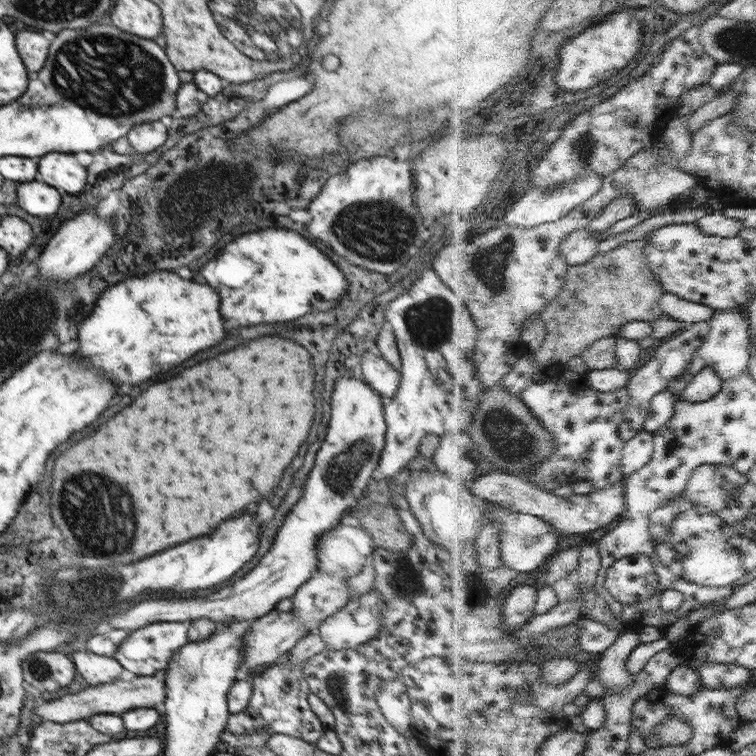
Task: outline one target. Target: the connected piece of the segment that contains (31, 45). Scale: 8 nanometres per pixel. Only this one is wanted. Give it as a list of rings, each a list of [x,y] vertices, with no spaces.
[[[21,27],[15,32],[15,45],[29,75],[42,70],[51,45],[42,32]]]

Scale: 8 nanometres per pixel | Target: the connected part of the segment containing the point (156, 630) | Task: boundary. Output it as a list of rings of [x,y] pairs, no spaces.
[[[156,622],[146,628],[138,628],[138,632],[130,634],[122,641],[115,652],[115,659],[137,676],[152,676],[158,670],[165,670],[171,658],[184,647],[188,641],[189,622]]]

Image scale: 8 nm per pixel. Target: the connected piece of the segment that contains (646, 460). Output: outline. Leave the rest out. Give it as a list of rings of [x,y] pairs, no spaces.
[[[646,428],[626,443],[623,454],[623,471],[625,476],[632,476],[640,472],[652,462],[655,453],[655,433]]]

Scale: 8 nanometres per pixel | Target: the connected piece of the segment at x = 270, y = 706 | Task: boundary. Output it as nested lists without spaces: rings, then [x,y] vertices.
[[[282,659],[250,677],[253,685],[251,699],[243,712],[230,714],[228,717],[226,728],[221,734],[224,748],[230,751],[241,746],[260,748],[267,744],[273,733],[287,734],[315,744],[321,736],[332,729],[324,725],[310,709],[307,699],[310,690],[303,675],[303,666],[304,664],[294,664],[289,662],[289,659]]]

